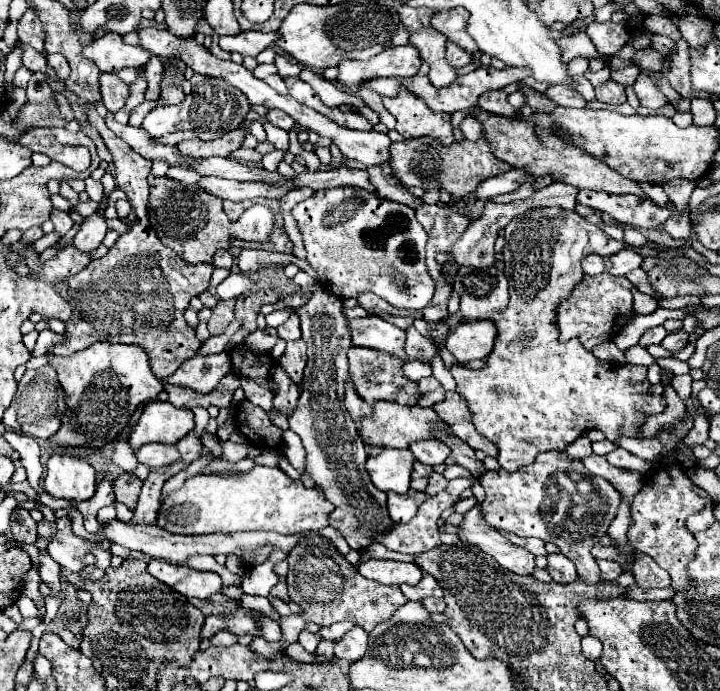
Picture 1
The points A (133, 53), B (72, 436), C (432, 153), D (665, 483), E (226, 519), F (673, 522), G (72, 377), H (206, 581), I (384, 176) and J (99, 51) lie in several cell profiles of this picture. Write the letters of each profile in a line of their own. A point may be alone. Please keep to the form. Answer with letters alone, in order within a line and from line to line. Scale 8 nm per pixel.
A J
B G
C
D F
E
H
I

